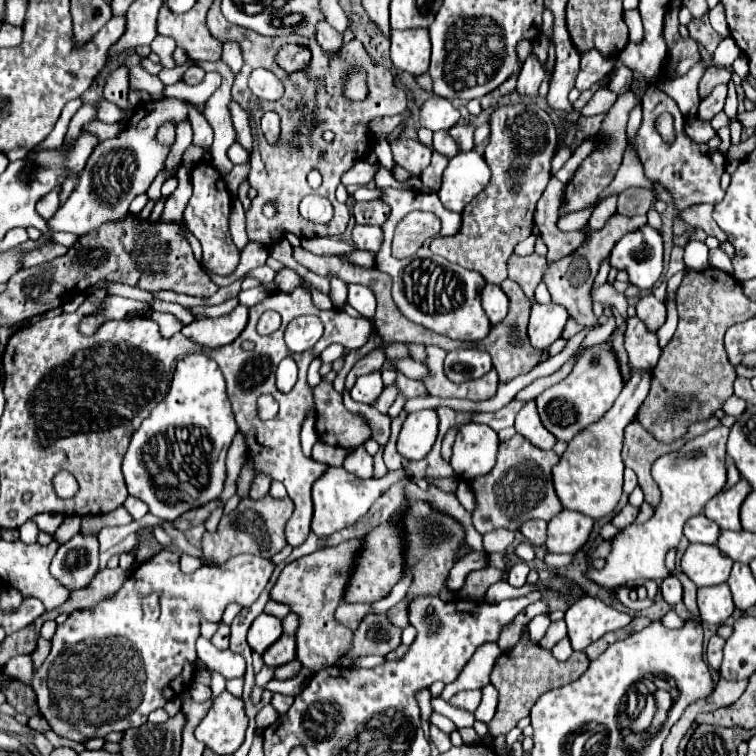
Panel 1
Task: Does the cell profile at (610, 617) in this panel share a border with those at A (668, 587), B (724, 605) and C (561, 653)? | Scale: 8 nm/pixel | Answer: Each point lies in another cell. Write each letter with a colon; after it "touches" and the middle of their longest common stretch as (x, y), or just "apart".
A: apart
B: apart
C: touches (570, 644)

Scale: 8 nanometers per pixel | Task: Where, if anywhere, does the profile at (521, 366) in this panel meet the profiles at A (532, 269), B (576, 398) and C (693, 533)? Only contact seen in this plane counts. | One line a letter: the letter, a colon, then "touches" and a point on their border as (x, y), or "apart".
A: touches (521, 288)
B: apart
C: apart

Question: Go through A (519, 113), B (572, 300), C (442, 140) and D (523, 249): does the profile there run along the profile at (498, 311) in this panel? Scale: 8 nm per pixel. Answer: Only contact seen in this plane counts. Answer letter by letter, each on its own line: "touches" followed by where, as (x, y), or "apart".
A: touches (493, 283)
B: apart
C: apart
D: apart

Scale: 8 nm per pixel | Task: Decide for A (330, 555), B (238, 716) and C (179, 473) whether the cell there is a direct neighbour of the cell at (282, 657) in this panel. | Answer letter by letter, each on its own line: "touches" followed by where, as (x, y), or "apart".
A: touches (295, 646)
B: apart
C: apart

